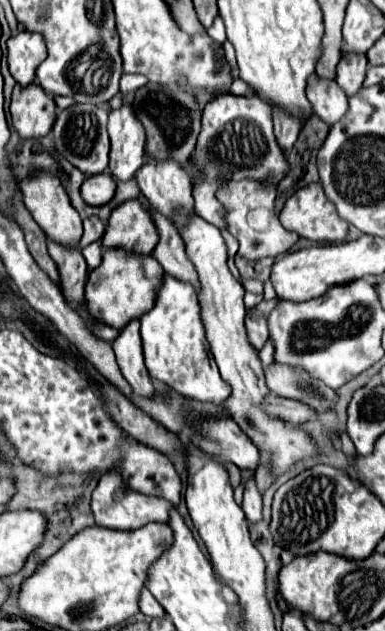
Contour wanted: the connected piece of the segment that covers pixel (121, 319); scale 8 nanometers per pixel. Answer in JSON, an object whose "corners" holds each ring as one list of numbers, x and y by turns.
{"corners":[[109,247,103,251,101,265,89,273,85,285,87,307,91,307,91,315,95,315,95,319,103,319,105,325,123,329,127,323,153,309,163,275,165,271,161,263,153,259,153,255,135,255,127,253,125,249]]}

